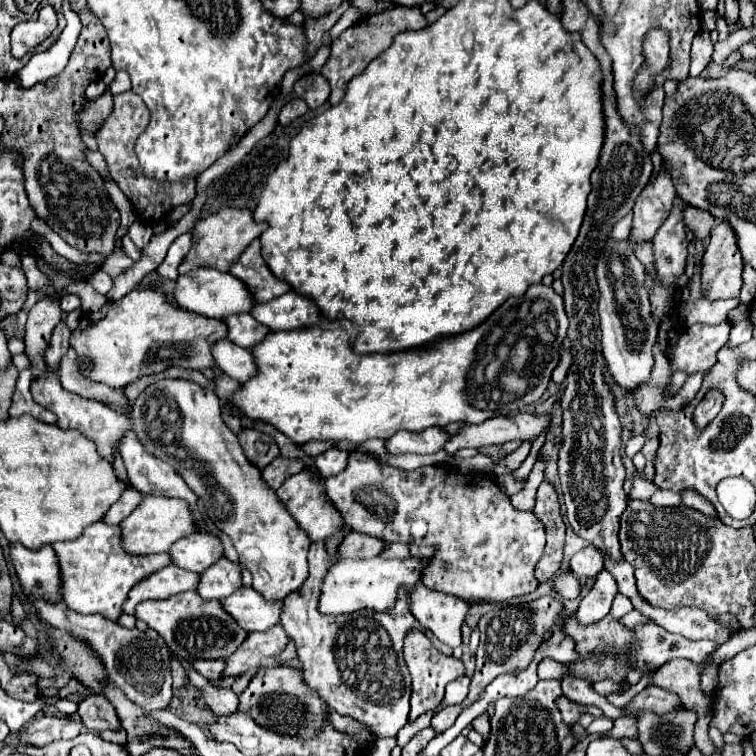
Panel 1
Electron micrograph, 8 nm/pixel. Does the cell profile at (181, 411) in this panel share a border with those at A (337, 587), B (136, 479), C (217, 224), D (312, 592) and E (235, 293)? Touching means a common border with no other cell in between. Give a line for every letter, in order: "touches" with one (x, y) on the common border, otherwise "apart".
A: apart
B: touches (164, 461)
C: apart
D: touches (307, 575)
E: apart

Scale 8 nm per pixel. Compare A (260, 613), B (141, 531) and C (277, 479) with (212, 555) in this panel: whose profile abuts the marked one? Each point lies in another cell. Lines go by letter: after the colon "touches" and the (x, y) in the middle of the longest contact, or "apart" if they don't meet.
A: apart
B: touches (180, 538)
C: apart

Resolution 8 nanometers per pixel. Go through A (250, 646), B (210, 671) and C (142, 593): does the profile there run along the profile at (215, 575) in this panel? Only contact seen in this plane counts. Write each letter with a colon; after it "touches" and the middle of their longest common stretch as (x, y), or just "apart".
A: apart
B: apart
C: touches (198, 582)

